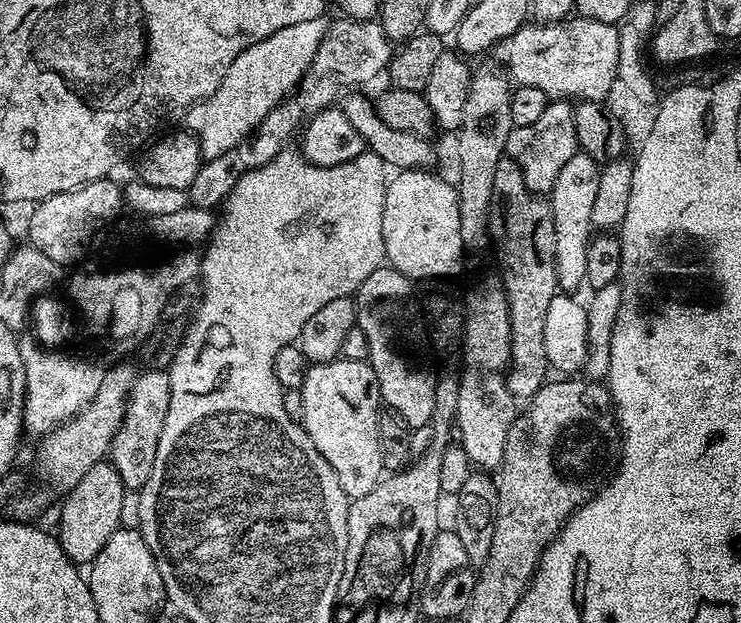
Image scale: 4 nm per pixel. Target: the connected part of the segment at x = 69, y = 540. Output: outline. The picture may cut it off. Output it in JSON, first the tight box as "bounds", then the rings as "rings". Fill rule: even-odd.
{"bounds":[58,462,126,566],"rings":[[[111,462],[90,466],[78,483],[67,489],[64,505],[60,508],[58,539],[62,550],[77,566],[91,565],[93,558],[110,542],[110,534],[122,527],[126,489],[116,467]]]}

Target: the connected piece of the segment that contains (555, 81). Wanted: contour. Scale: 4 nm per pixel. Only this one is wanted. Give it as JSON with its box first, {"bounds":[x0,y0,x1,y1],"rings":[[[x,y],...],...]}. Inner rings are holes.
{"bounds":[506,18,620,102],"rings":[[[583,18],[559,20],[557,24],[525,23],[506,41],[506,71],[519,86],[535,86],[549,98],[579,102],[606,101],[617,78],[620,28]]]}

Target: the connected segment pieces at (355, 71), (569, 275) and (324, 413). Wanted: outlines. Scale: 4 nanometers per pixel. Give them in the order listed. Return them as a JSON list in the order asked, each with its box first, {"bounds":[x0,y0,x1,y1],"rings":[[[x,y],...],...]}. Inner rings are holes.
[{"bounds":[187,18,394,206],"rings":[[[339,18],[328,24],[328,34],[322,38],[318,46],[318,54],[314,54],[314,62],[310,62],[308,73],[301,78],[298,87],[283,102],[276,105],[260,127],[243,140],[234,150],[226,150],[226,154],[218,154],[218,158],[204,160],[198,174],[194,174],[194,182],[190,182],[187,195],[196,206],[223,205],[225,197],[236,184],[241,172],[249,172],[255,168],[266,166],[283,152],[292,135],[301,131],[302,125],[309,119],[308,108],[319,114],[323,108],[331,108],[341,99],[342,94],[349,90],[360,90],[376,75],[387,69],[394,51],[393,41],[384,33],[379,19],[354,20]],[[301,123],[301,124],[300,124]],[[288,140],[288,141],[287,141]]]},{"bounds":[550,150,601,294],"rings":[[[577,150],[574,154],[574,158],[570,158],[570,162],[566,162],[566,166],[562,166],[562,170],[558,173],[558,182],[554,182],[550,193],[550,203],[552,206],[552,221],[554,222],[554,254],[556,255],[556,282],[557,285],[565,293],[572,294],[577,290],[576,287],[581,287],[584,284],[584,275],[586,274],[586,250],[588,249],[588,242],[594,235],[594,227],[591,222],[591,210],[594,209],[594,198],[597,197],[598,193],[598,182],[601,171],[601,165],[592,156],[589,156],[587,152],[583,150]]]},{"bounds":[298,358,386,500],"rings":[[[337,358],[324,364],[312,364],[298,393],[304,411],[302,423],[310,442],[330,462],[338,477],[338,486],[352,500],[370,494],[382,483],[386,469],[384,452],[378,442],[378,422],[382,411],[380,387],[367,360]]]}]

